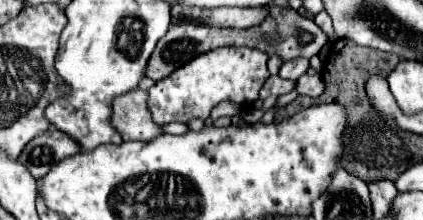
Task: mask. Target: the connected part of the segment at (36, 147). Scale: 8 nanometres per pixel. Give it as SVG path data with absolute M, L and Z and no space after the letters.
M51 126L45 134L33 138L25 150L21 152L19 160L29 168L29 172L39 180L41 176L45 176L57 162L61 162L63 158L69 158L73 154L77 154L81 148L77 146L77 142L67 136L65 132L57 130L55 126Z

